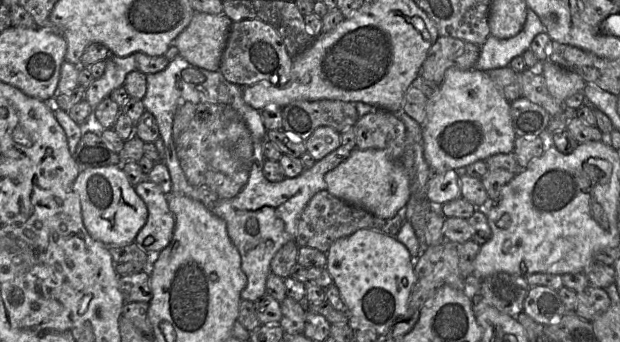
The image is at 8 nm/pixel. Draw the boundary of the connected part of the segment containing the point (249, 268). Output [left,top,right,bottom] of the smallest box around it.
[142,55,351,302]

